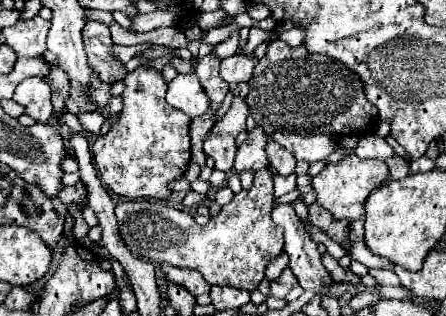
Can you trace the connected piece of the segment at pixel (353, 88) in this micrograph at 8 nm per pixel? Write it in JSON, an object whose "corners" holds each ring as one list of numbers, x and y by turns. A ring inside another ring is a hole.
{"corners":[[273,40,269,44,269,50,265,58,261,58,253,70,253,80,249,82,249,94,247,94,247,106,259,126,267,130,271,136,275,130,283,132,297,132,297,134,325,134,325,136,347,136,347,134,357,134,357,132,373,132,379,114,377,108,365,98,363,82,361,78,349,70,343,62,331,60,329,56,323,54,309,54,307,48,295,46,291,48,283,40]]}

